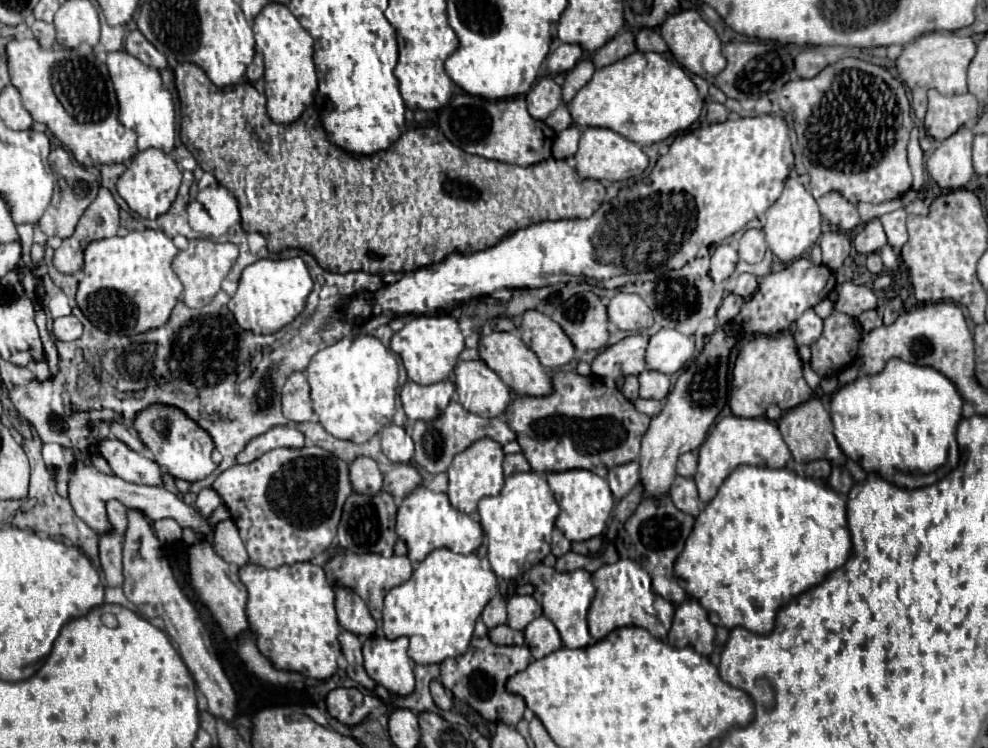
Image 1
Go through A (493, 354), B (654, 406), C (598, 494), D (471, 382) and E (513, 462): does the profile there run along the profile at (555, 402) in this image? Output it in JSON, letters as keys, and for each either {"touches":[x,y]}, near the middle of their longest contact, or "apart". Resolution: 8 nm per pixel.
{"A":{"touches":[541,395]},"B":{"touches":[639,411]},"C":{"touches":[578,467]},"D":{"touches":[508,405]},"E":{"touches":[527,460]}}

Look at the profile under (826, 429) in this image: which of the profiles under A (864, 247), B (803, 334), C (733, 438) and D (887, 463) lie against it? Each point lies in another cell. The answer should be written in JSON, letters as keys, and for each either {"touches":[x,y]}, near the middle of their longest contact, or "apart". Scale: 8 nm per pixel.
{"A":"apart","B":"apart","C":{"touches":[783,437]},"D":{"touches":[834,435]}}

